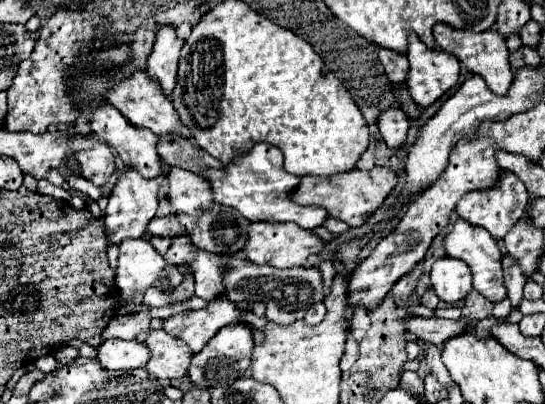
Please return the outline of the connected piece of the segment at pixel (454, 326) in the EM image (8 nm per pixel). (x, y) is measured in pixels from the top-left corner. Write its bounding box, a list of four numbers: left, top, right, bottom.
[406,317,468,347]

